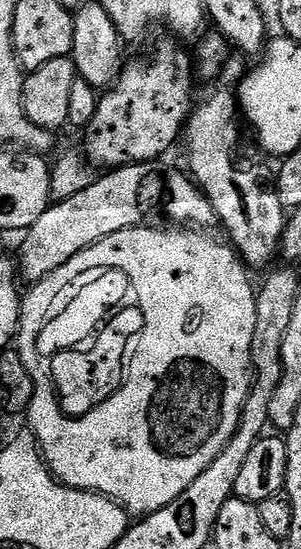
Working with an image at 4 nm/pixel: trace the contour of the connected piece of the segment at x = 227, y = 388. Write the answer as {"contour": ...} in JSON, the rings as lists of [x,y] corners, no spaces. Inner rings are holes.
{"contour":[[[121,229],[121,233],[113,233],[101,242],[89,245],[89,249],[81,249],[69,257],[61,269],[53,269],[49,277],[40,281],[37,289],[28,290],[31,292],[22,296],[19,315],[27,315],[27,327],[43,327],[48,321],[43,317],[43,303],[47,303],[55,291],[70,292],[80,280],[90,276],[96,269],[123,271],[131,282],[134,302],[142,312],[149,313],[145,328],[147,336],[143,348],[139,350],[133,376],[127,381],[126,390],[116,394],[116,399],[111,397],[110,403],[102,407],[101,413],[89,417],[89,407],[99,403],[107,395],[108,389],[117,385],[119,349],[129,335],[141,327],[137,309],[117,317],[105,331],[105,337],[101,337],[103,344],[95,347],[98,353],[106,347],[108,361],[99,361],[100,358],[95,354],[63,355],[55,363],[61,389],[55,381],[51,385],[51,392],[47,391],[45,385],[35,388],[25,412],[27,423],[31,426],[28,428],[39,444],[43,462],[66,487],[104,495],[135,517],[152,515],[157,509],[181,497],[181,493],[185,493],[185,489],[189,489],[189,485],[193,485],[193,481],[205,473],[208,465],[235,435],[253,378],[251,346],[253,329],[257,325],[257,291],[254,286],[251,288],[251,279],[247,276],[249,271],[243,260],[226,242],[223,243],[210,239],[207,233],[199,229]],[[68,419],[79,419],[80,423],[70,424]]]}

